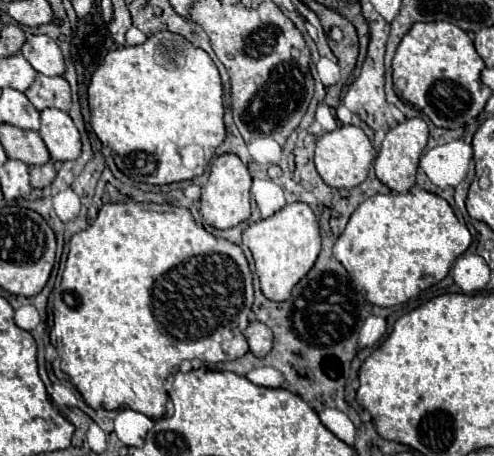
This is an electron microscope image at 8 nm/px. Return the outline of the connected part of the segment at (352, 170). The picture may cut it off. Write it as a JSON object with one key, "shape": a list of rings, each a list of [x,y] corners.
{"shape":[[[344,125],[344,127],[338,127],[336,131],[326,133],[316,143],[314,163],[316,163],[318,175],[324,179],[326,185],[330,185],[334,189],[352,189],[366,179],[374,157],[376,157],[376,151],[372,147],[370,139],[364,135],[364,131],[354,125]]]}

